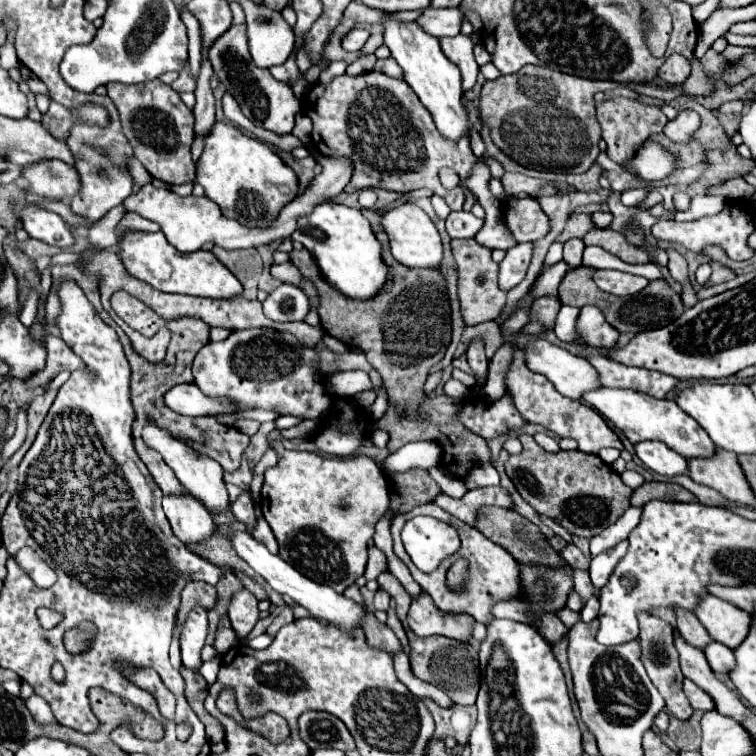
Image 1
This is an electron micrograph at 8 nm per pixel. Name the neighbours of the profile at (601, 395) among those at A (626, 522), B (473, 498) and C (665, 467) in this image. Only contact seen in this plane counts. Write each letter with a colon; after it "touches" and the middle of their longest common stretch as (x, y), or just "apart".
A: apart
B: apart
C: touches (665, 444)

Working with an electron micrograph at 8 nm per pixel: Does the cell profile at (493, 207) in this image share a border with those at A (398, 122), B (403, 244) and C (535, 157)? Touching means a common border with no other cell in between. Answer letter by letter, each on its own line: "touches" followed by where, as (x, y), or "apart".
A: touches (471, 170)
B: apart
C: apart

